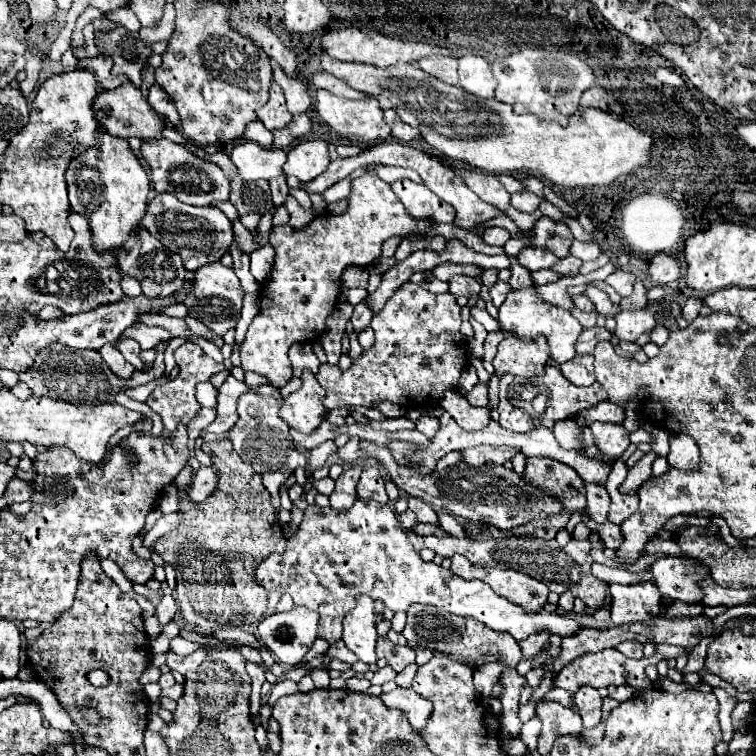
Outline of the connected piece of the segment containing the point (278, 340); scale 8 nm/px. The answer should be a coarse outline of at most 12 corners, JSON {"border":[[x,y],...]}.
{"border":[[351,182],[343,214],[273,226],[271,276],[241,368],[275,388],[315,340],[349,264],[395,234],[427,234],[391,184]]}

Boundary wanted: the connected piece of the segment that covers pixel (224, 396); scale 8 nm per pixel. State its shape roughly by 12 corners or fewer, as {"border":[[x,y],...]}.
{"border":[[231,374],[219,388],[217,418],[200,431],[227,432],[237,422],[237,398],[247,392],[245,382]]}

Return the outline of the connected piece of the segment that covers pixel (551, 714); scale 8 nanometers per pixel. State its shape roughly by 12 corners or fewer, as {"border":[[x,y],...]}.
{"border":[[557,702],[537,704],[541,754],[557,736],[581,732],[581,716]]}

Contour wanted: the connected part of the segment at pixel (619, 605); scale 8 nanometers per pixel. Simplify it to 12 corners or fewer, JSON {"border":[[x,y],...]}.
{"border":[[611,584],[613,624],[661,614],[655,584]]}

